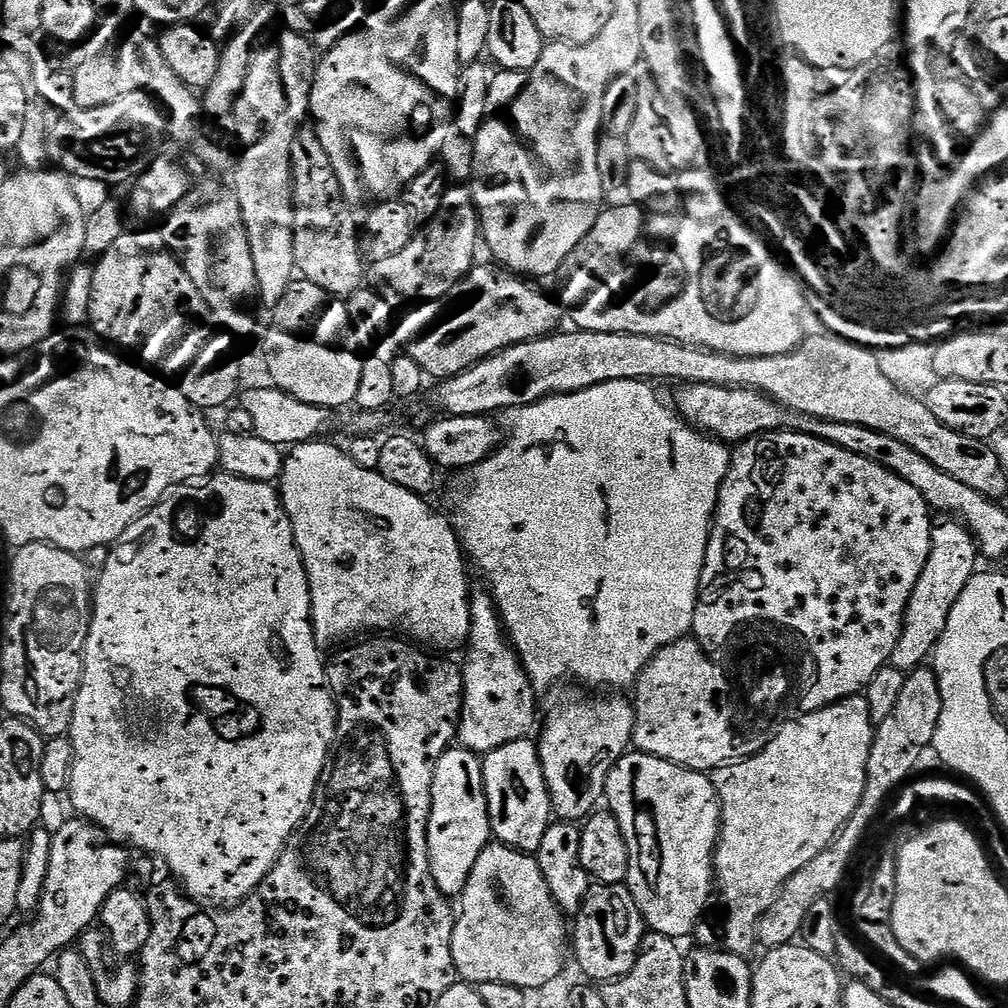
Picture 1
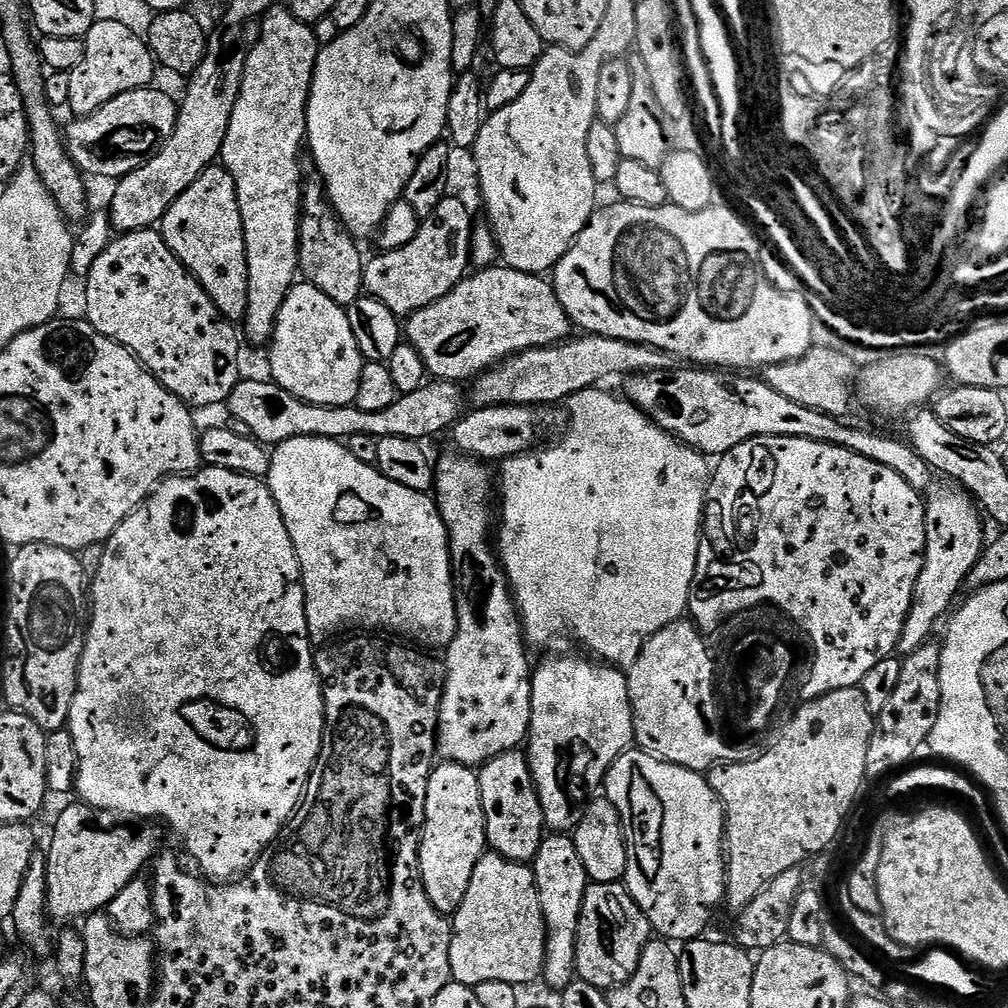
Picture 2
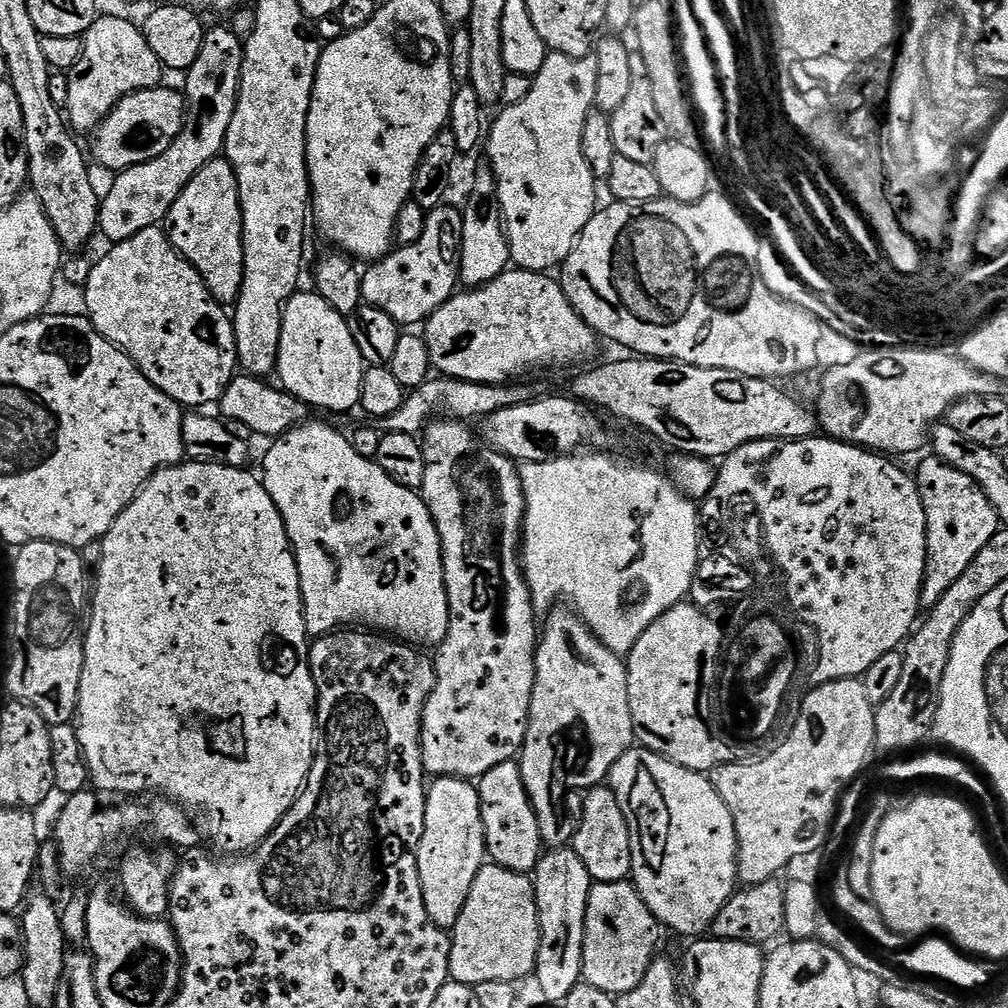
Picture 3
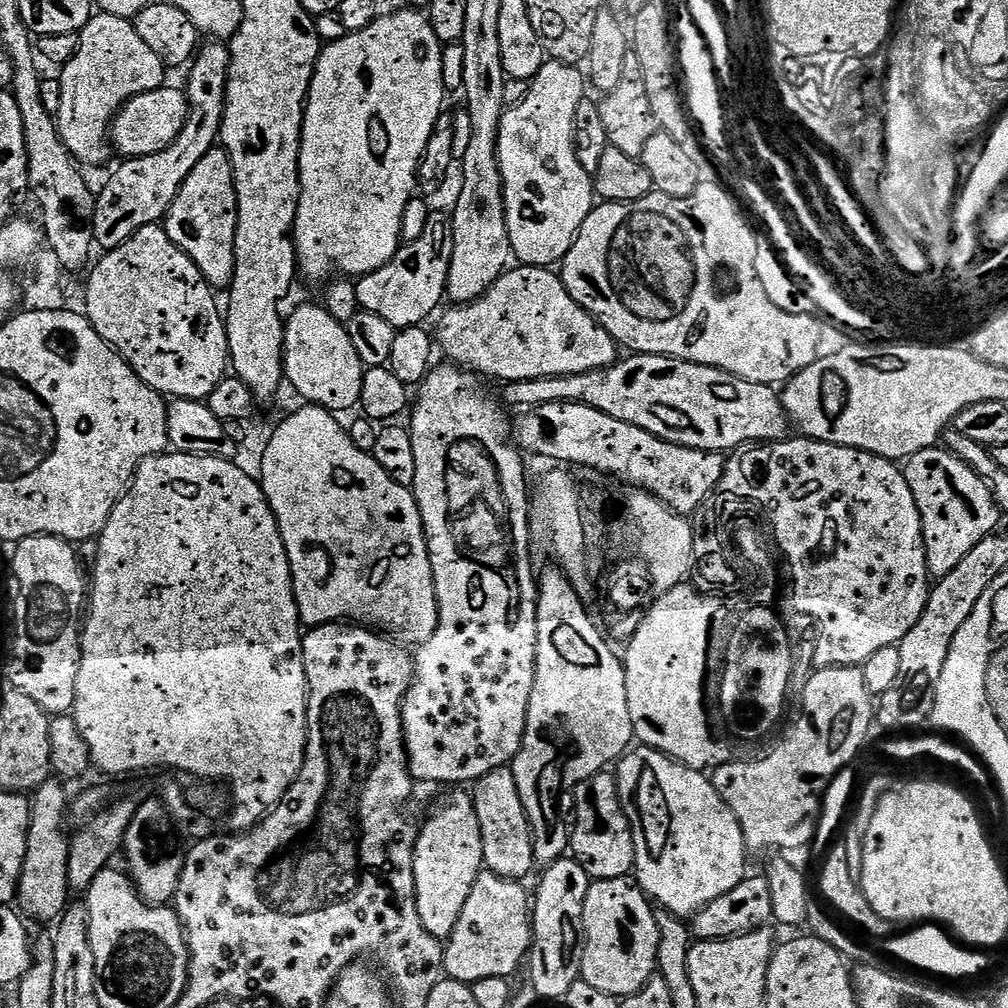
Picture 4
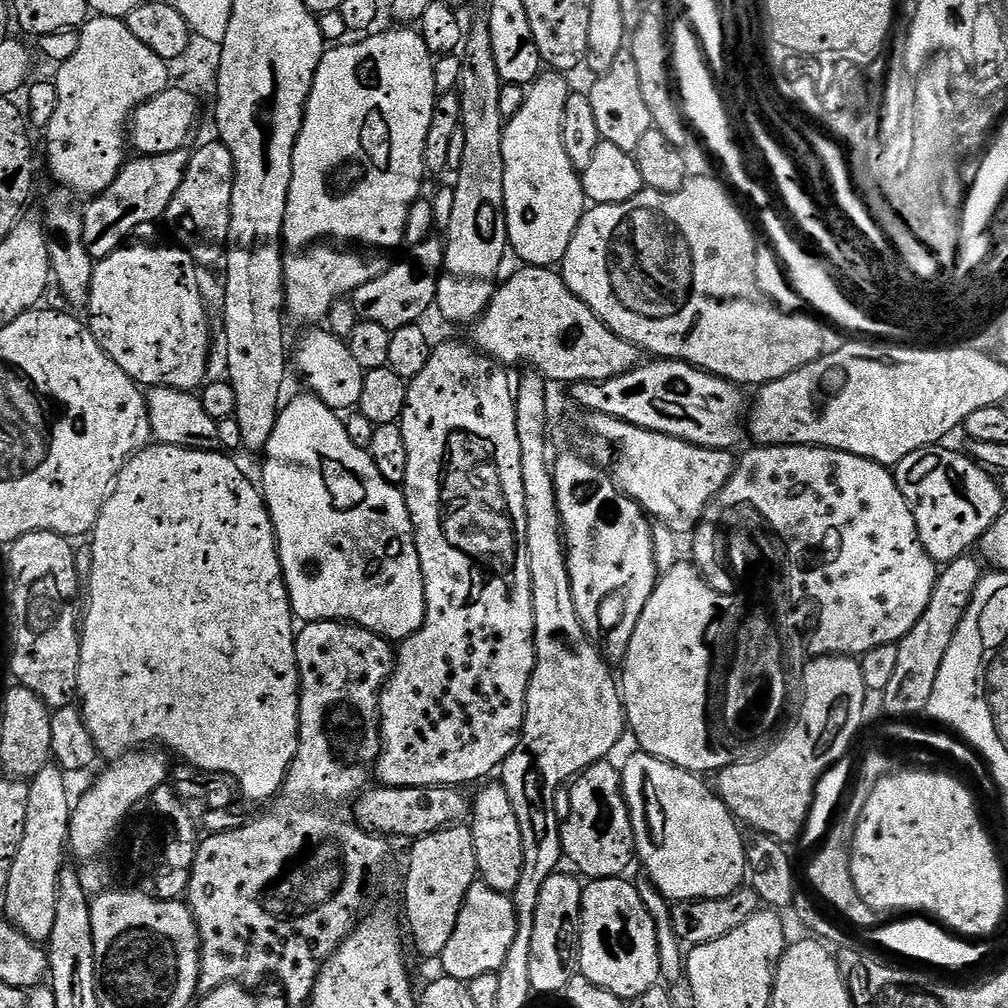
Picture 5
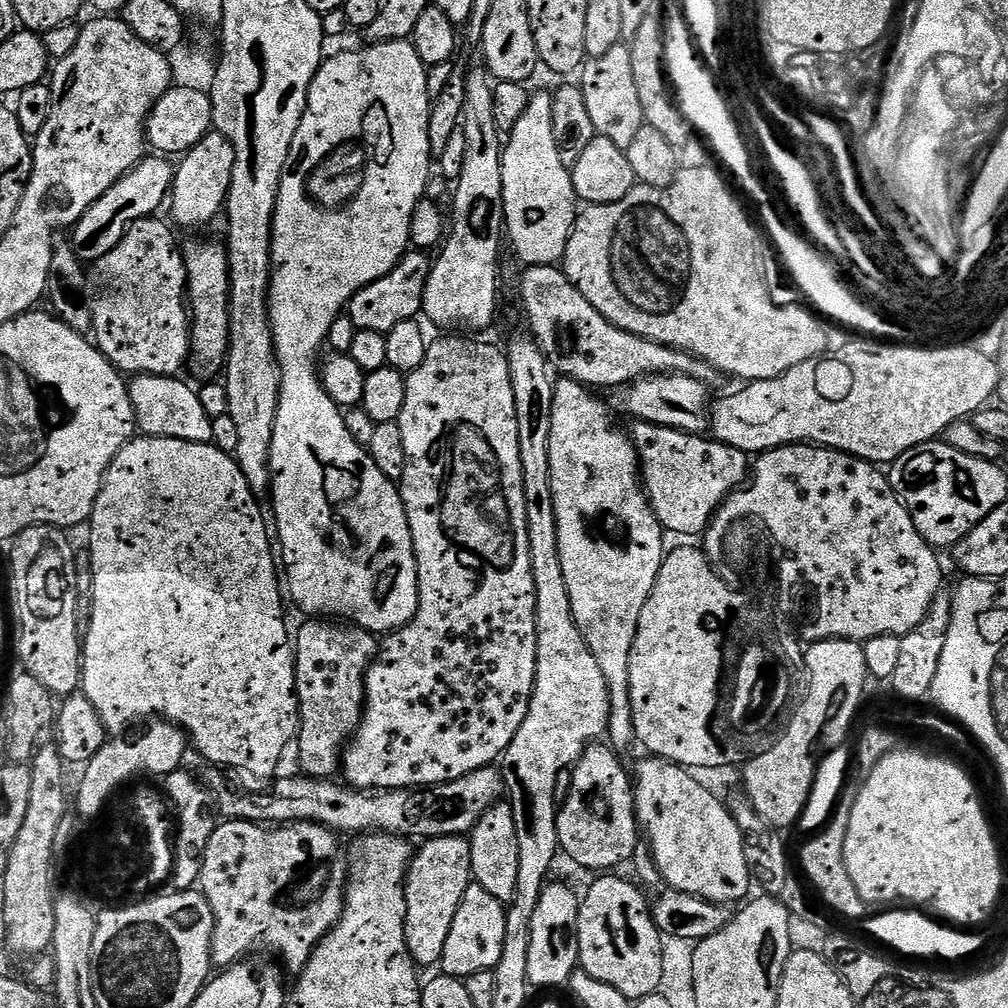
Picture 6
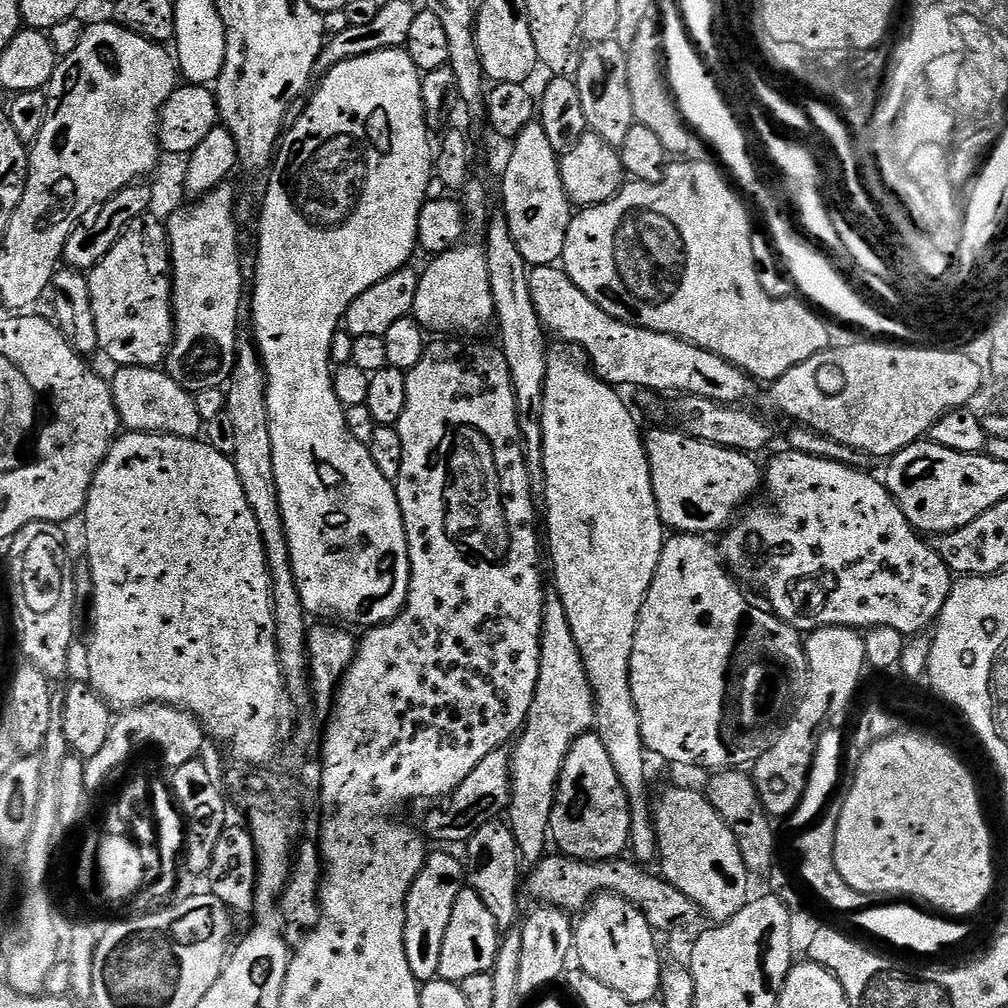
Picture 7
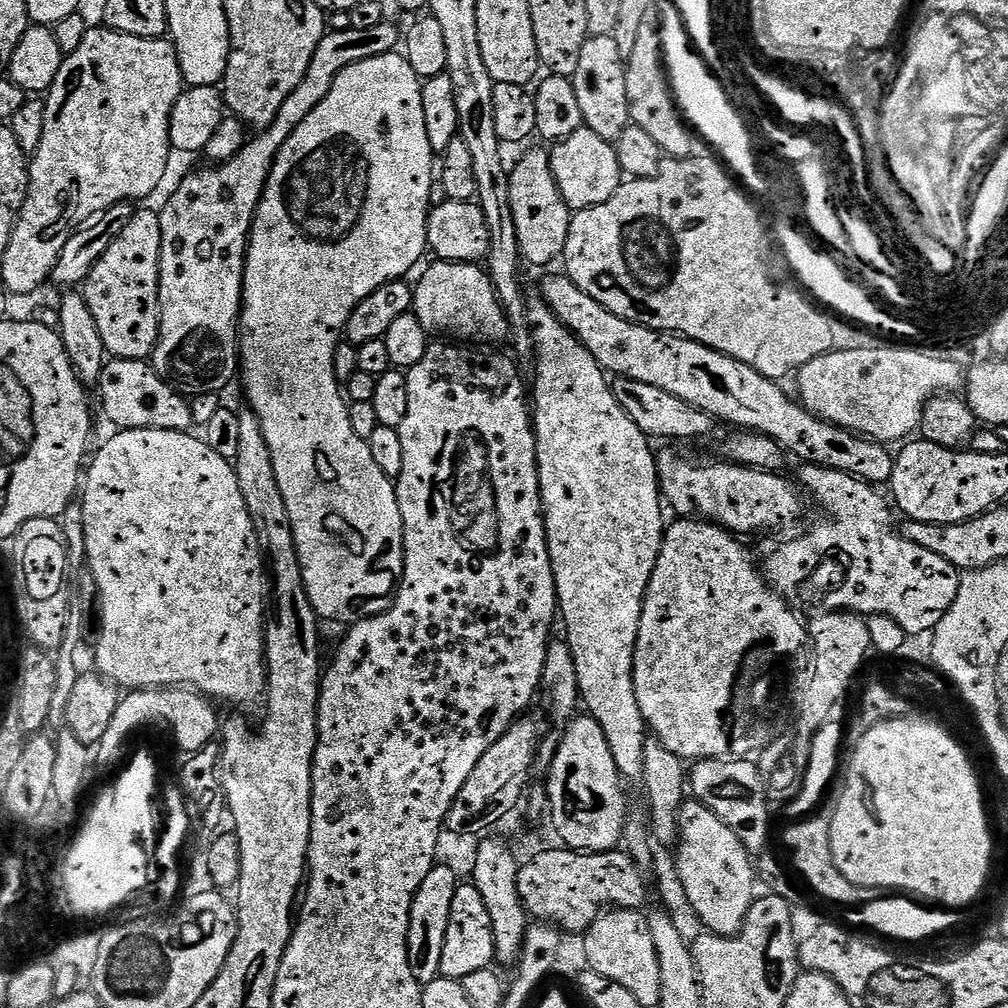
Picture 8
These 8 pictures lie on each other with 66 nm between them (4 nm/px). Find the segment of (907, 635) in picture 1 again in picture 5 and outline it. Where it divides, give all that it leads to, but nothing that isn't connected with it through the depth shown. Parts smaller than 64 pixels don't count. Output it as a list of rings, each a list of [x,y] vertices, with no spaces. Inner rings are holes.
[[[932,444],[928,448],[914,450],[914,454],[906,454],[906,458],[902,458],[894,466],[896,485],[902,490],[914,514],[914,522],[918,526],[918,538],[926,554],[930,554],[930,558],[940,566],[971,553],[979,545],[986,530],[990,530],[992,523],[1006,510],[1004,492],[996,485],[994,478],[996,476],[987,467],[978,464],[972,456],[944,447],[948,446]]]

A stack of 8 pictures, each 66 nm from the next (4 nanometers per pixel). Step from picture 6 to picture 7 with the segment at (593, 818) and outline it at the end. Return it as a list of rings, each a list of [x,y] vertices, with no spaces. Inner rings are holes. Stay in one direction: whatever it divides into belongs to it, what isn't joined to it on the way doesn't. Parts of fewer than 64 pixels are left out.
[[[589,730],[579,736],[570,746],[560,771],[560,781],[556,784],[556,801],[552,807],[550,818],[550,840],[557,844],[559,851],[576,860],[614,860],[620,852],[629,847],[630,841],[630,806],[626,798],[626,790],[622,790],[622,782],[618,782],[618,774],[614,774],[614,762],[610,762],[610,754],[606,754],[606,746],[602,746],[602,738],[595,731]]]

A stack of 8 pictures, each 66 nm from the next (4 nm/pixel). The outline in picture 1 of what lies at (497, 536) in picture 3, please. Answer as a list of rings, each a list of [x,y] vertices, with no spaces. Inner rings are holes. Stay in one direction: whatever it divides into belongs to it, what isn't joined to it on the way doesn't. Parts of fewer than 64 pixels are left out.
[[[487,591],[471,593],[470,618],[472,628],[466,645],[469,652],[468,657],[462,660],[464,704],[460,708],[458,740],[472,752],[487,754],[498,750],[498,746],[506,746],[506,742],[525,739],[531,733],[528,731],[537,727],[537,693],[508,642],[504,626],[500,623],[500,611]]]

